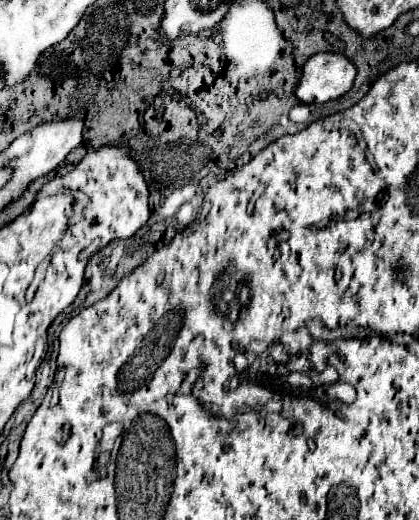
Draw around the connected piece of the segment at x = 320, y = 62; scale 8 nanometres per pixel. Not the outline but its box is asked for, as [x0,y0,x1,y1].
[293,54,355,104]

